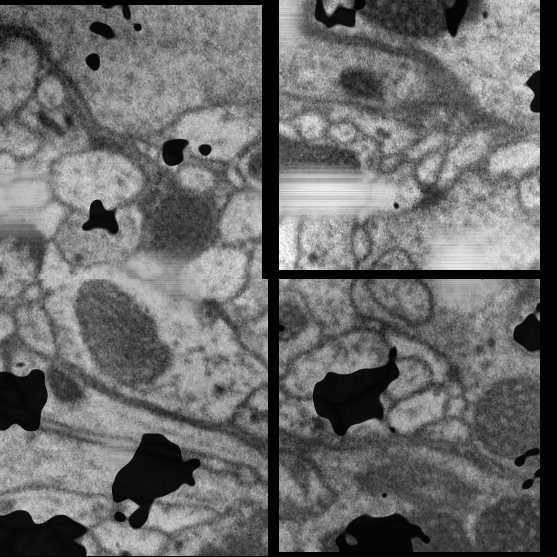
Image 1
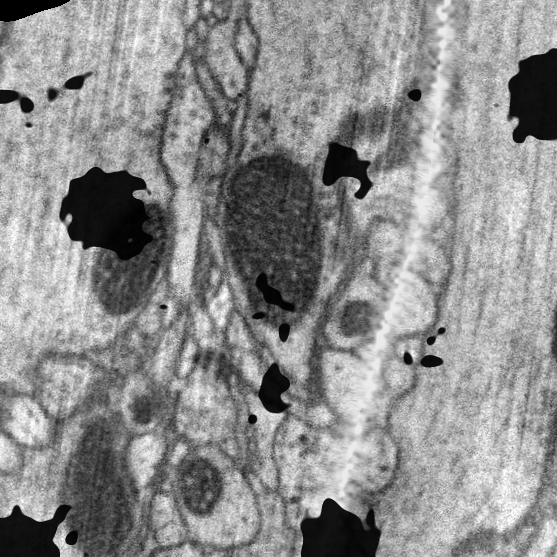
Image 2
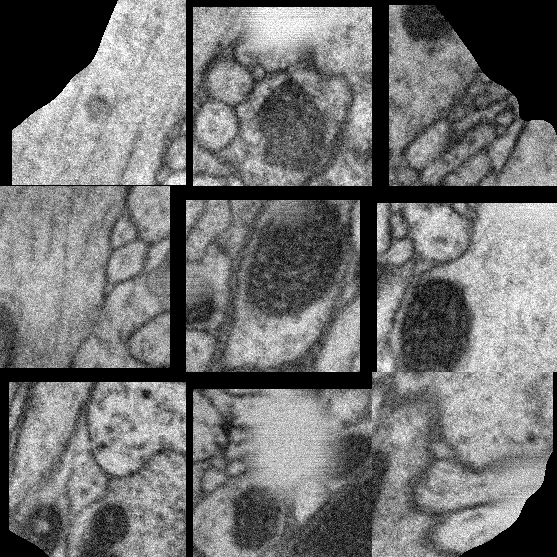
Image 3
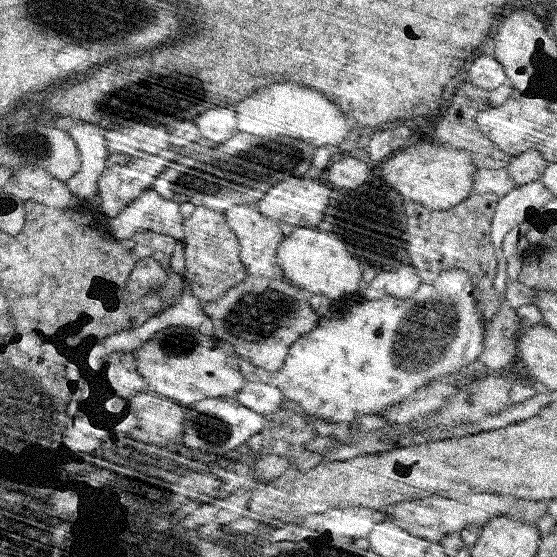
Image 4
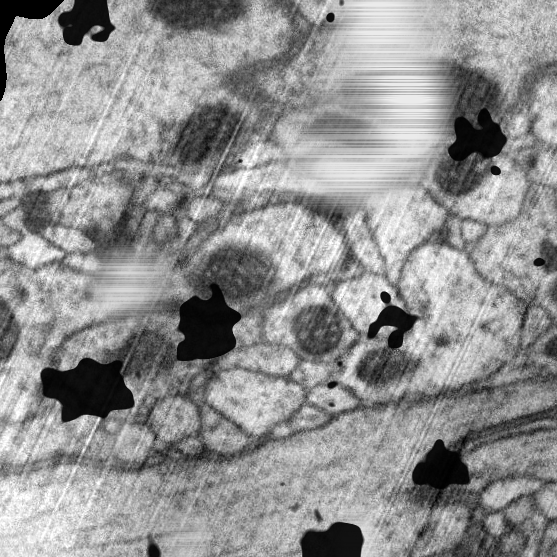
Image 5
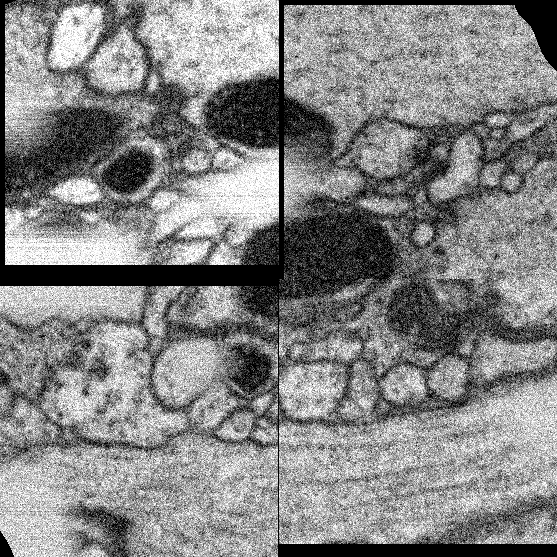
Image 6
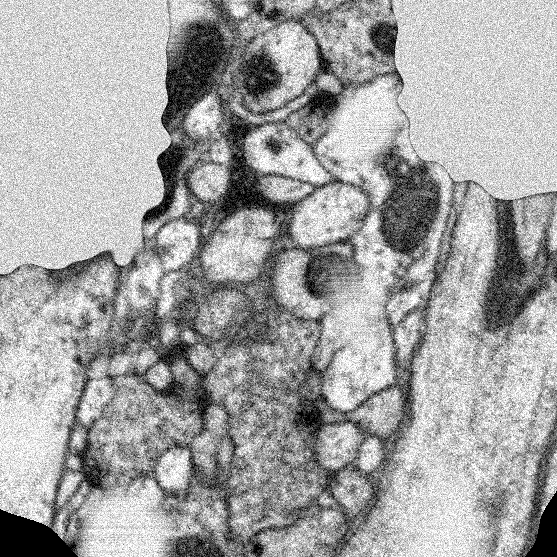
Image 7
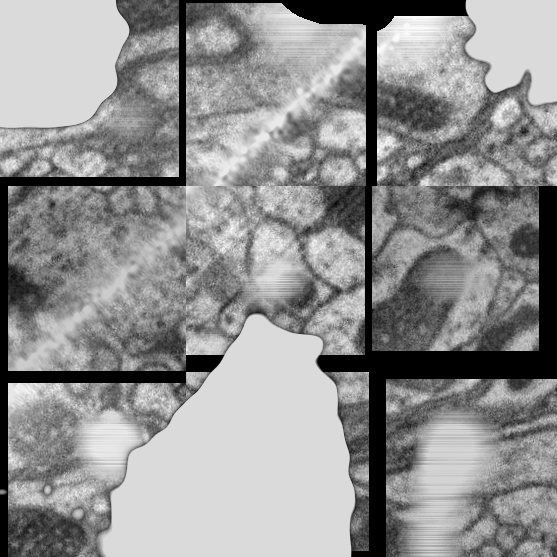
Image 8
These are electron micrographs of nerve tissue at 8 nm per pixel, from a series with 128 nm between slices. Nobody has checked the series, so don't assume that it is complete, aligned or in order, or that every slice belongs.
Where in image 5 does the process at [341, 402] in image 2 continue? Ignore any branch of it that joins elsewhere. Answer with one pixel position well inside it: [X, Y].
[374, 307]

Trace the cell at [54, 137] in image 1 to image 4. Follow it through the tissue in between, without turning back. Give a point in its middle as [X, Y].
[458, 130]

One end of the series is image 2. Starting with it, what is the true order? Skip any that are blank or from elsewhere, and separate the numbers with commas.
2, 6, 3, 5, 7, 8, 1, 4

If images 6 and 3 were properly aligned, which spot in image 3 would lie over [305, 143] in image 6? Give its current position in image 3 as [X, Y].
[424, 311]

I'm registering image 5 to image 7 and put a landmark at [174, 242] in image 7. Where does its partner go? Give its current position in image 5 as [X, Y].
[264, 169]

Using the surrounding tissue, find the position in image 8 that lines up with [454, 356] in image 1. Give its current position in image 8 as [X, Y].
[98, 353]

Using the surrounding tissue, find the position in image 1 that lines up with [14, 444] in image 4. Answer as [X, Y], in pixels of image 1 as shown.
[524, 439]

